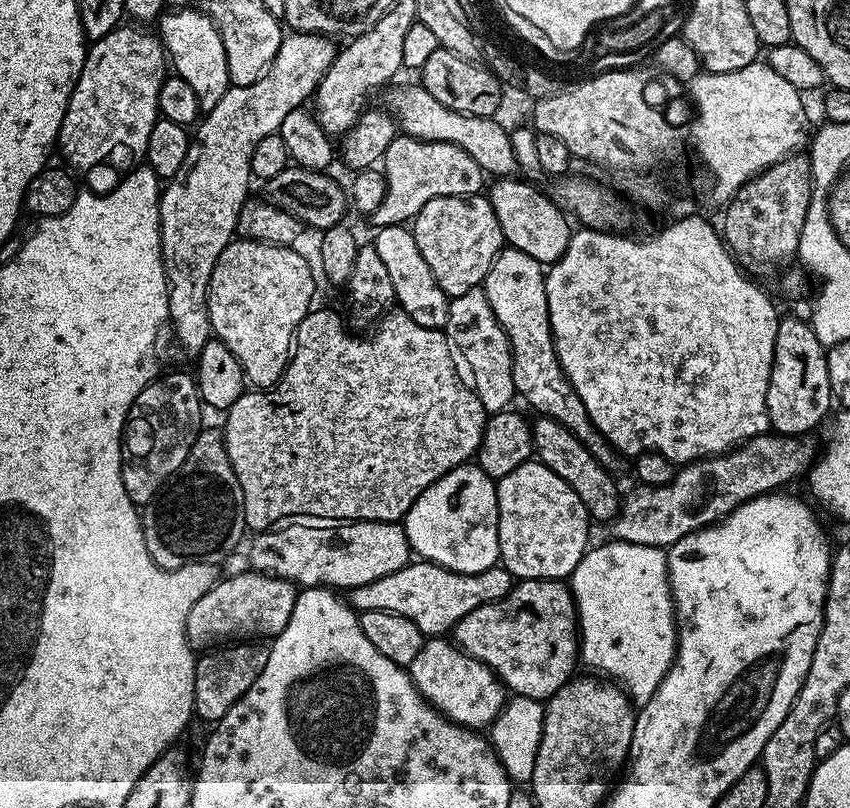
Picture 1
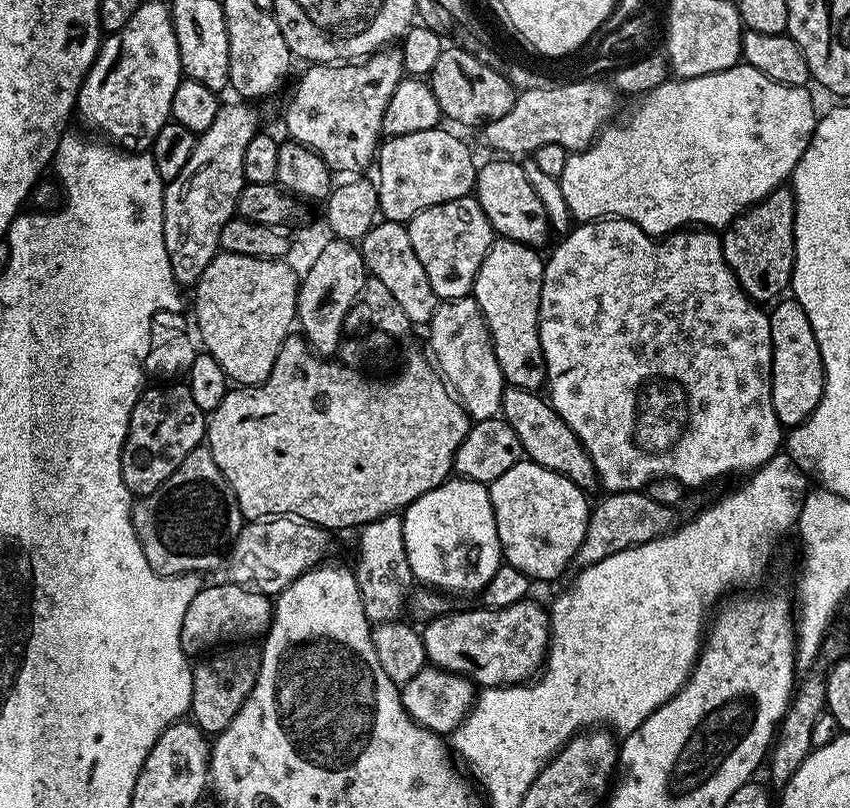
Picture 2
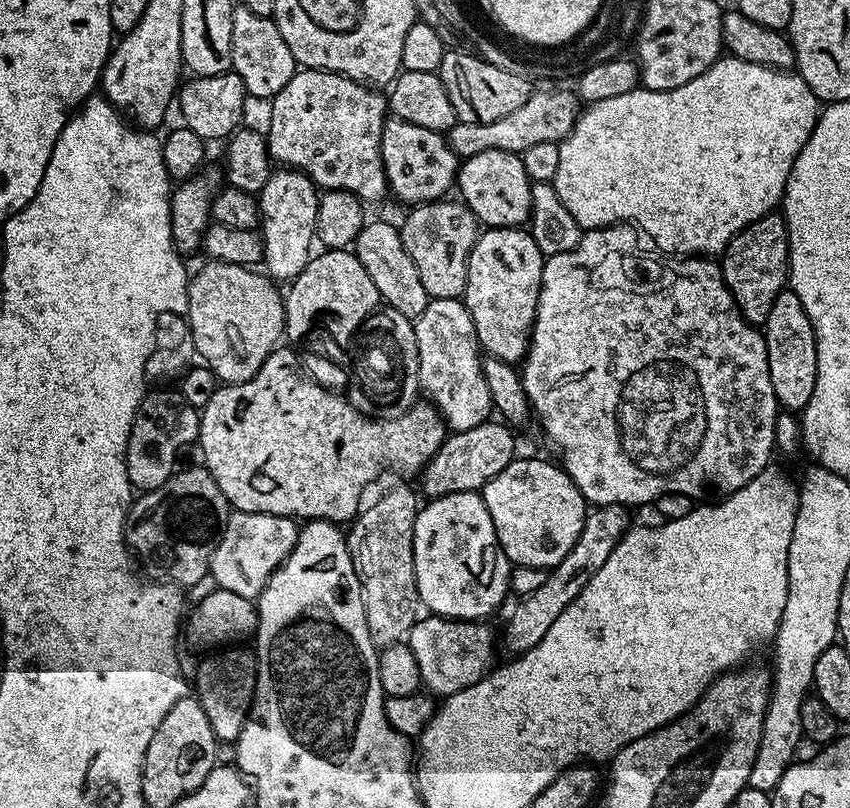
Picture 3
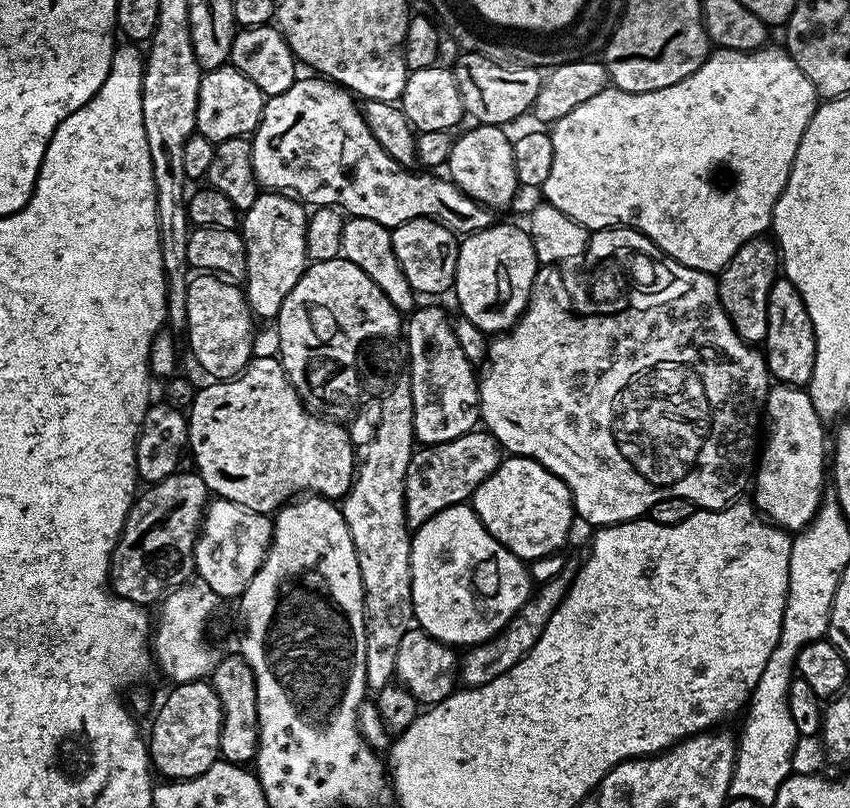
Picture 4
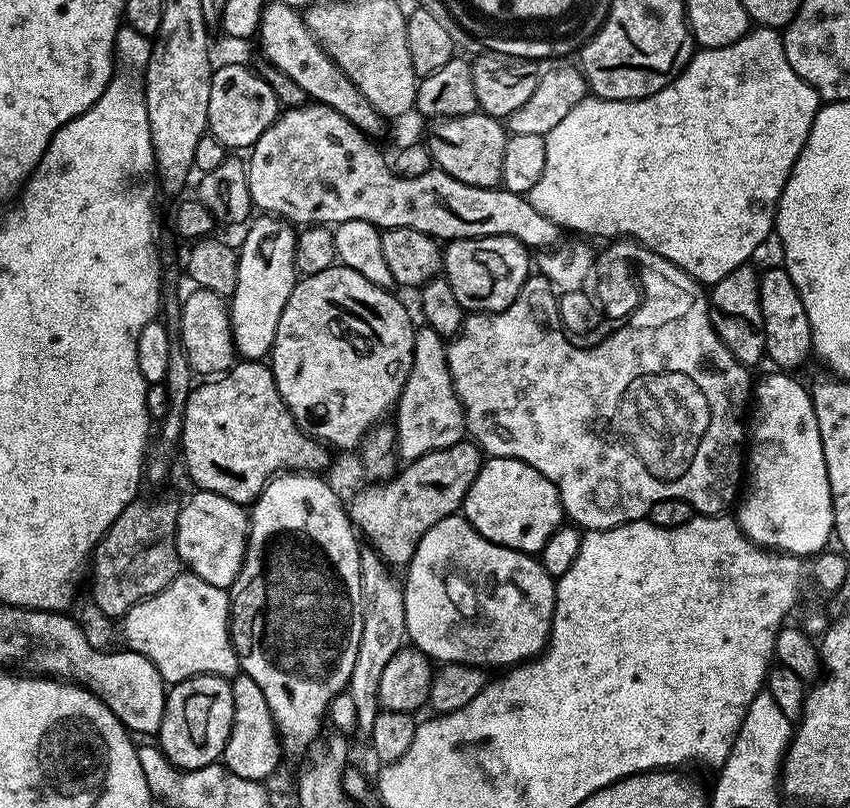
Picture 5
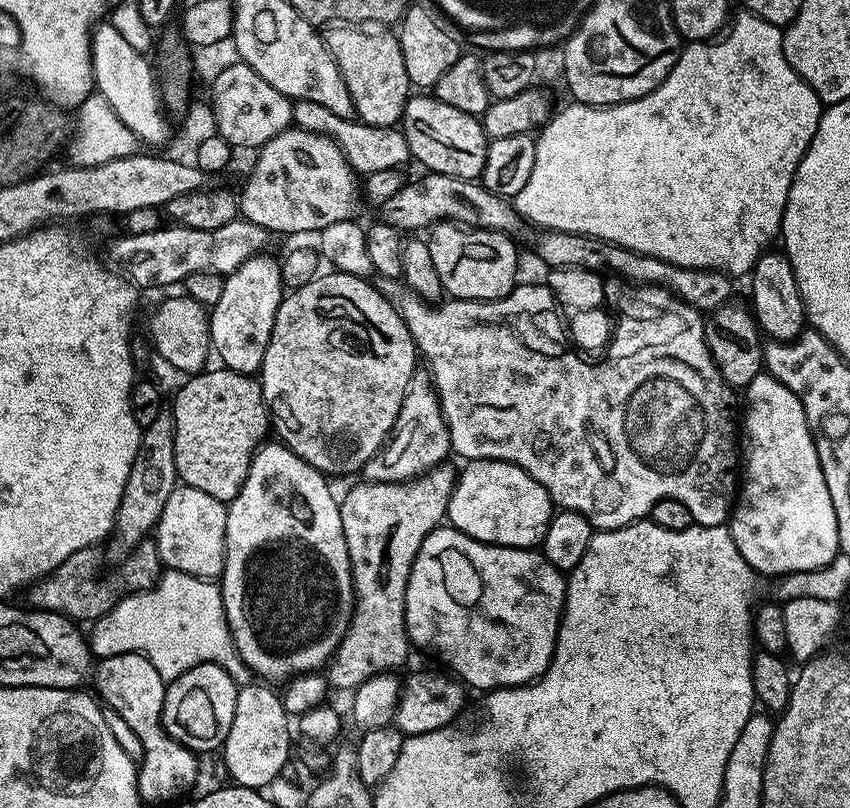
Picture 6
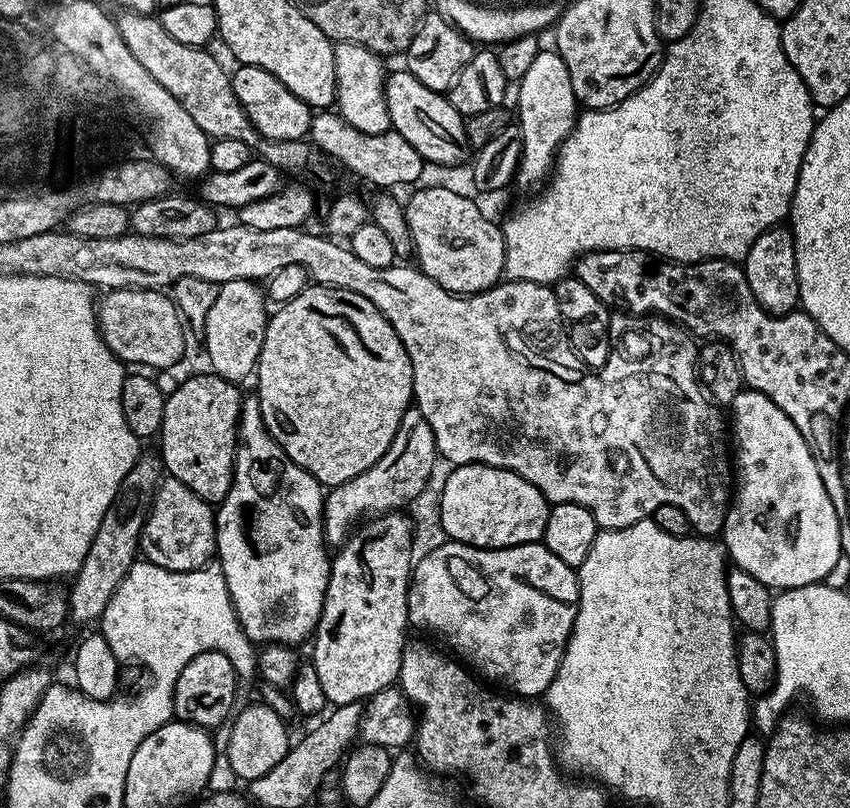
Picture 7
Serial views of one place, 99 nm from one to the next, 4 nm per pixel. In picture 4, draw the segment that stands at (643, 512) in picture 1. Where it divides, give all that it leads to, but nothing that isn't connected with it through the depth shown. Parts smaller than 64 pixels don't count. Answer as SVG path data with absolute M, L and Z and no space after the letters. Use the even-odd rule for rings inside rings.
M567 575L554 577L552 581L541 583L535 589L532 597L524 603L522 610L510 621L505 628L492 640L482 644L474 644L459 657L458 680L465 689L486 686L486 682L494 682L498 674L506 674L518 661L542 638L542 630L546 630L546 622L550 622L550 614L562 602L562 598L568 593L570 583Z

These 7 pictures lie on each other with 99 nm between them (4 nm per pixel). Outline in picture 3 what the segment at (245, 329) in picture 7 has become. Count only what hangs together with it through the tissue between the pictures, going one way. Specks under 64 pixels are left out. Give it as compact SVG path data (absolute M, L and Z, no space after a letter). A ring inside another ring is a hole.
M277 167L262 186L258 194L259 227L261 240L264 242L263 267L273 281L291 282L304 269L313 255L312 244L316 240L316 219L321 193L315 182L294 168Z

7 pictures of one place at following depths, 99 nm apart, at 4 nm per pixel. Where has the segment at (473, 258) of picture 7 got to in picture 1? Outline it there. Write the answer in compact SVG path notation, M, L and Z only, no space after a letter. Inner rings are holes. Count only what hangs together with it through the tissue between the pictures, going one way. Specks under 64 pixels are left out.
M505 246L500 249L498 258L494 258L482 285L486 302L490 302L490 310L494 310L494 318L498 318L502 330L506 330L512 347L516 396L524 399L533 408L533 413L562 422L562 426L574 433L586 450L598 458L601 466L613 474L619 473L621 457L592 425L586 406L582 406L582 398L578 398L558 362L556 344L552 340L550 310L546 306L545 275L545 265L530 258L530 254L522 254L522 250Z

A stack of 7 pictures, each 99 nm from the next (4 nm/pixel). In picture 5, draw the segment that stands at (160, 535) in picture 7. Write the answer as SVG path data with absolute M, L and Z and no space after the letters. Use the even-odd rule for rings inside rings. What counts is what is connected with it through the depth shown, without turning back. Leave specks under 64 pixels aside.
M193 491L188 501L180 504L176 523L176 553L187 571L205 579L212 586L231 589L244 565L244 549L248 547L249 513L222 494Z

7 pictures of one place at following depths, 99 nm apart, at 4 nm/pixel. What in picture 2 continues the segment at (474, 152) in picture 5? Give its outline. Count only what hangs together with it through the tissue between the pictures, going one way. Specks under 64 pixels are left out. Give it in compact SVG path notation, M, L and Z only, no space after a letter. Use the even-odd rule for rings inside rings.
M496 158L489 164L481 163L476 173L474 195L482 206L497 237L528 244L539 249L550 237L549 222L541 199L523 173L523 166L512 158Z

